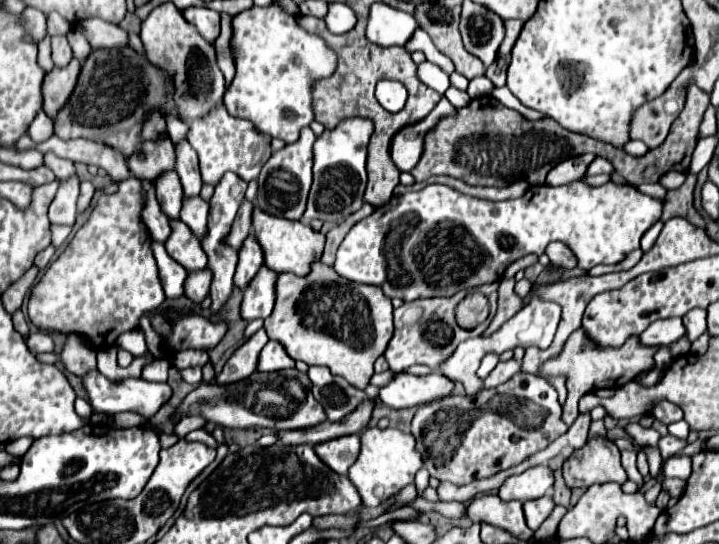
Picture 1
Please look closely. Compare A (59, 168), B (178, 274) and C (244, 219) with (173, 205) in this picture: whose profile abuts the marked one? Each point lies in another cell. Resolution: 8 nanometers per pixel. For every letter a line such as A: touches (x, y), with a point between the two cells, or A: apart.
A: apart
B: apart
C: apart

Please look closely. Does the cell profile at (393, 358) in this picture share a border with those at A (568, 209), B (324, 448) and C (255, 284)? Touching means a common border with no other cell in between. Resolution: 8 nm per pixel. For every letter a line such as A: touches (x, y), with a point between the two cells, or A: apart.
A: touches (435, 296)
B: apart
C: apart

